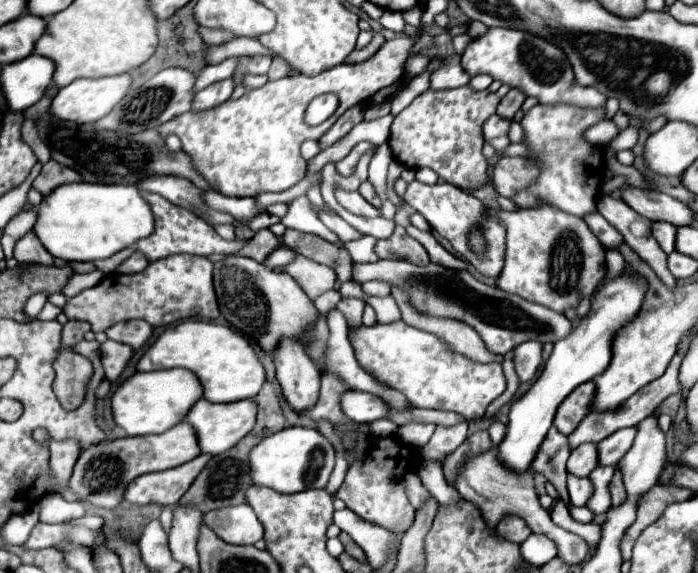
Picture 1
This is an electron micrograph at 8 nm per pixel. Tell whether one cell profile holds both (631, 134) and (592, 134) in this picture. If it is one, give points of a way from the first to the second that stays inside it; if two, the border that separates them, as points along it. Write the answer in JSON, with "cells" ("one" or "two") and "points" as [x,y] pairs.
{"cells":"two","points":[[609,144],[613,139],[615,139],[616,136],[620,135],[620,132]]}

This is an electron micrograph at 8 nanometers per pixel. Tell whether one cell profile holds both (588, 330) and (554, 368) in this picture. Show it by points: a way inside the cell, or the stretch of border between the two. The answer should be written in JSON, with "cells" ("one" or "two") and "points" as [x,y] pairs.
{"cells":"one","points":[[574,357]]}

